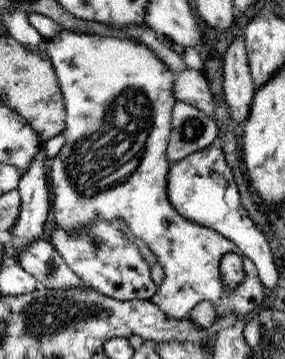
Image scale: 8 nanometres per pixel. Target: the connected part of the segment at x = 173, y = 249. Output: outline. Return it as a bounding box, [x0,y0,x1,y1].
[41,29,268,320]

